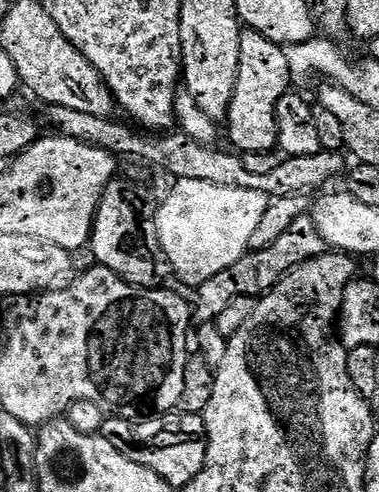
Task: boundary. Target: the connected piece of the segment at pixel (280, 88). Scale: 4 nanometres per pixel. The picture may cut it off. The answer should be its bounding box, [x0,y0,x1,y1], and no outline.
[226,50,288,152]

